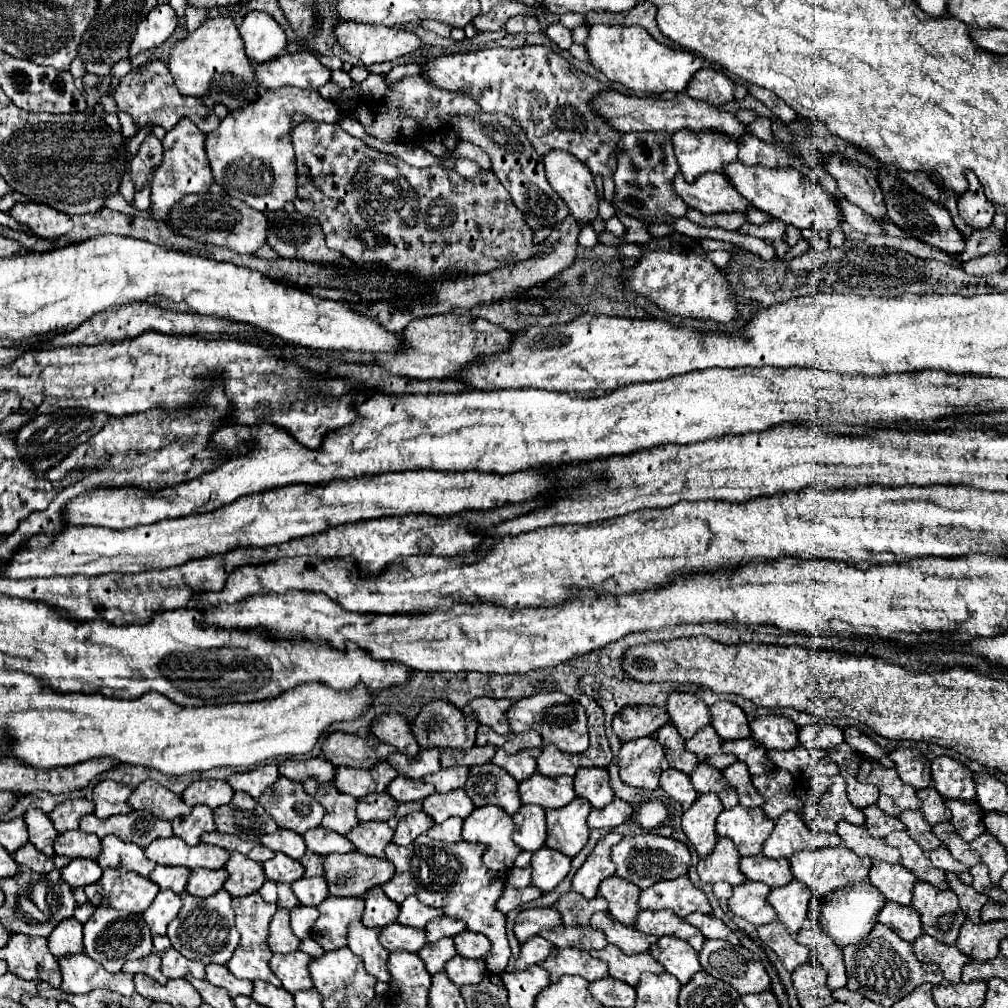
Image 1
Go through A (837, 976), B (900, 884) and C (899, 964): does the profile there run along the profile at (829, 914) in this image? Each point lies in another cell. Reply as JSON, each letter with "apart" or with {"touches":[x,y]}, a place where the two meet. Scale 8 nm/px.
{"A":{"touches":[829,936]},"B":{"touches":[877,889]},"C":{"touches":[863,938]}}

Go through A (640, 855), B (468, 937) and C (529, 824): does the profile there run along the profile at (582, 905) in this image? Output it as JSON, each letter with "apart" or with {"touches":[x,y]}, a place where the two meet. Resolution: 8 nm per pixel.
{"A":"apart","B":"apart","C":"apart"}

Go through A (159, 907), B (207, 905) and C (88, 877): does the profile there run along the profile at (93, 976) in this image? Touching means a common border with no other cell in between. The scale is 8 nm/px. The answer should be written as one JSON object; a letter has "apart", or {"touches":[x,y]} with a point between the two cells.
{"A":"apart","B":"apart","C":"apart"}

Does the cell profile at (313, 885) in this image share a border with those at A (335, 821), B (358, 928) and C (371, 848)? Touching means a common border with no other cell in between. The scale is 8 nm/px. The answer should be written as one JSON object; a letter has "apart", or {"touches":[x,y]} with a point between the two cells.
{"A":"apart","B":"apart","C":"apart"}

